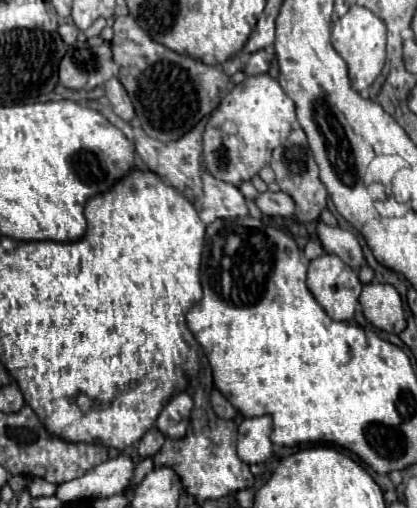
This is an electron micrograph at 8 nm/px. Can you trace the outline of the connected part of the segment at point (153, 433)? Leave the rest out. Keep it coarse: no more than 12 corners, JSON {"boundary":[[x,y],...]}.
{"boundary":[[151,428],[139,442],[139,456],[149,458],[159,452],[165,438]]}

